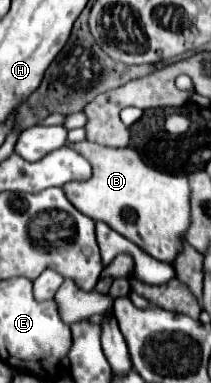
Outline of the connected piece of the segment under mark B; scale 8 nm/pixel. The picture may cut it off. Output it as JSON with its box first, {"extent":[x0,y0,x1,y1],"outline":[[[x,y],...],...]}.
{"extent":[63,142,191,264],"outline":[[[81,142],[69,146],[81,150],[81,154],[85,154],[89,162],[93,162],[93,178],[89,178],[87,182],[69,182],[63,186],[69,202],[85,216],[107,222],[115,232],[137,244],[149,256],[173,264],[175,258],[183,252],[185,234],[191,226],[191,186],[187,182],[187,176],[165,174],[151,168],[149,164],[143,162],[143,158],[135,148],[109,148],[109,146],[99,146],[95,142]]]}

